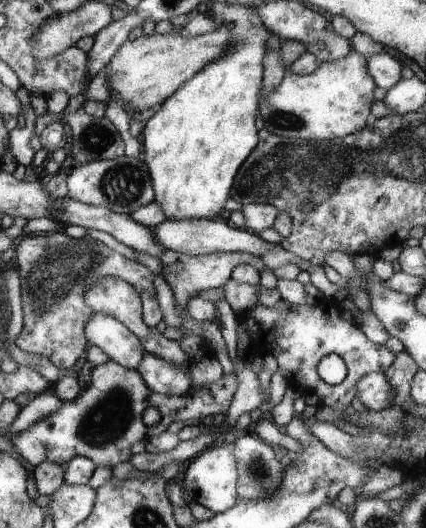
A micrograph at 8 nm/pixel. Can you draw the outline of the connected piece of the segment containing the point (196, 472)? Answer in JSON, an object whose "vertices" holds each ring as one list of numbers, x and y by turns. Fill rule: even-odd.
{"vertices":[[225,443,215,444,202,455,194,457,188,465,182,481,183,491,190,495,194,503,198,503,213,511,226,512,236,505,237,500,237,464,231,445]]}

